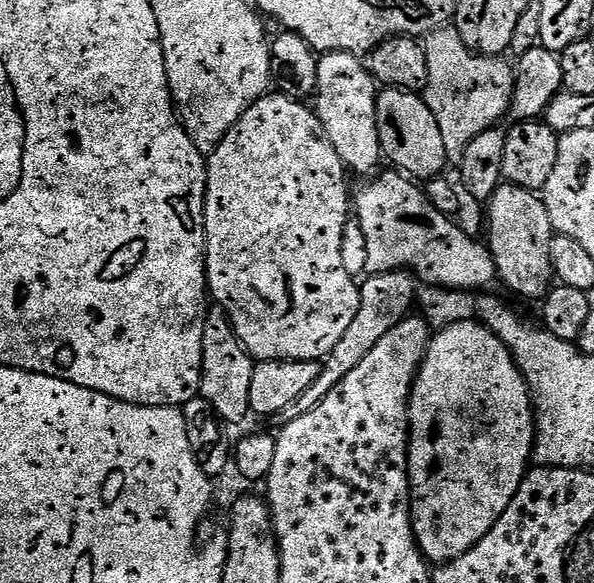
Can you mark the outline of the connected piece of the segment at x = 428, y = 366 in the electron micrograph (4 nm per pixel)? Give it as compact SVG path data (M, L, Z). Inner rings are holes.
M477 319L458 320L447 328L435 331L431 335L426 356L422 359L422 367L418 369L414 388L410 391L410 519L414 522L418 549L427 561L449 562L460 558L465 552L472 550L472 546L476 546L476 542L480 542L480 538L484 538L484 534L488 534L492 526L496 526L500 514L508 510L512 498L516 498L516 490L520 490L520 482L526 477L535 443L536 429L530 391L522 371L518 369L518 364L502 339Z

